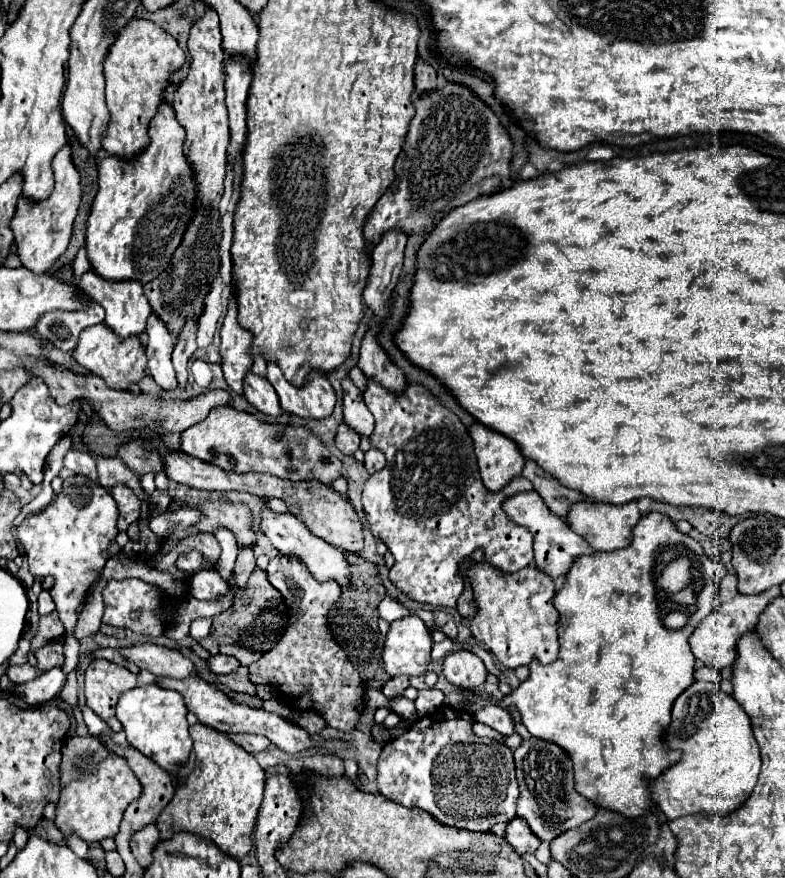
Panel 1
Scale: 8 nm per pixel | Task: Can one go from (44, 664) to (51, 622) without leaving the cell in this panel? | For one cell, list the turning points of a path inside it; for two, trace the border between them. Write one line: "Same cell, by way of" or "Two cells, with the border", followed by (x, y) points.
Two cells, with the border (34, 653), (38, 649), (41, 649), (43, 646), (49, 644), (49, 642), (54, 642), (55, 640), (63, 640)

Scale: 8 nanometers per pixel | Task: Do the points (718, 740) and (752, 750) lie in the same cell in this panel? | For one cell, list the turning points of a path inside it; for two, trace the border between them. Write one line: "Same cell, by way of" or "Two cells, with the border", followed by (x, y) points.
Same cell, by way of (732, 741), (751, 752)

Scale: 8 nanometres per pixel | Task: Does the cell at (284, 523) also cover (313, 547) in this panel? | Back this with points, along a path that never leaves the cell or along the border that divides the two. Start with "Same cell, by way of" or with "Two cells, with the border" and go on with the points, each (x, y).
Same cell, by way of (299, 532)

